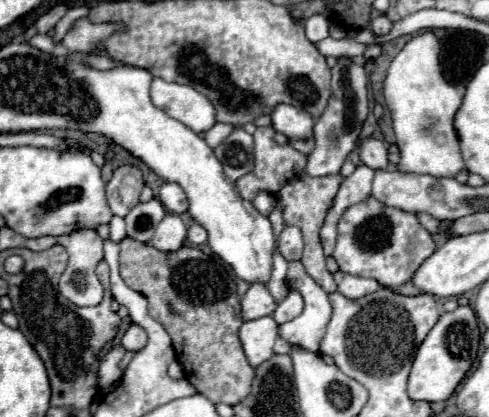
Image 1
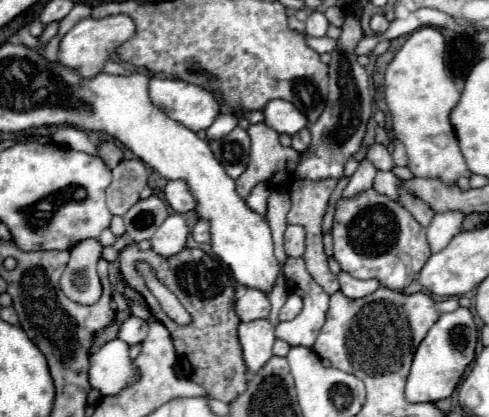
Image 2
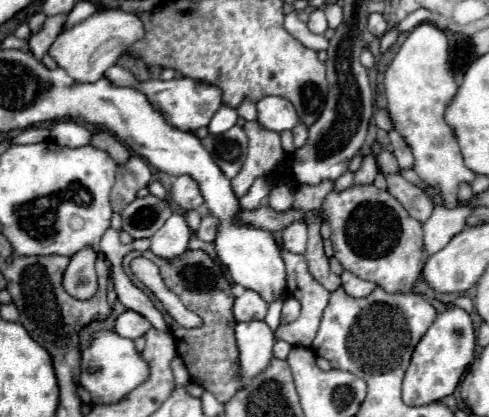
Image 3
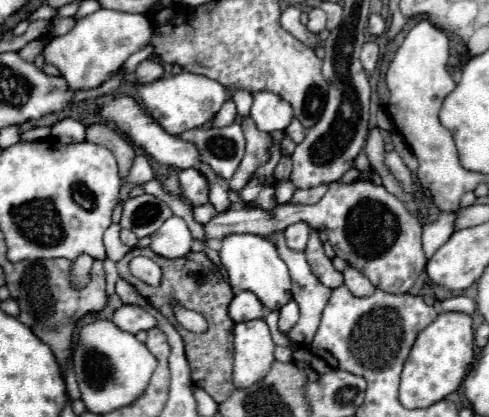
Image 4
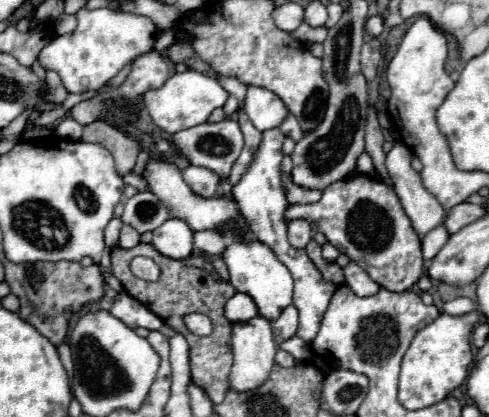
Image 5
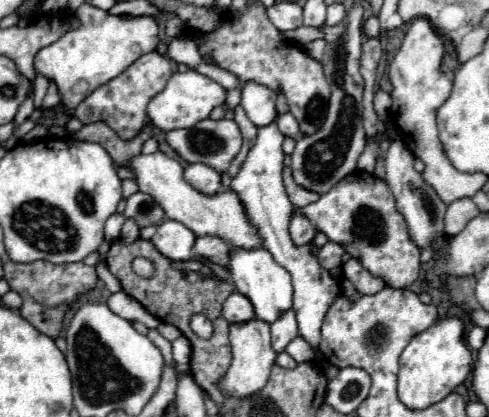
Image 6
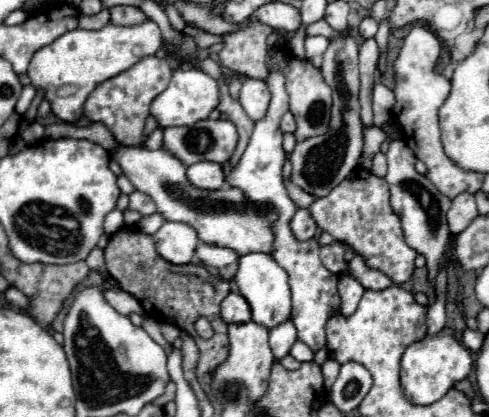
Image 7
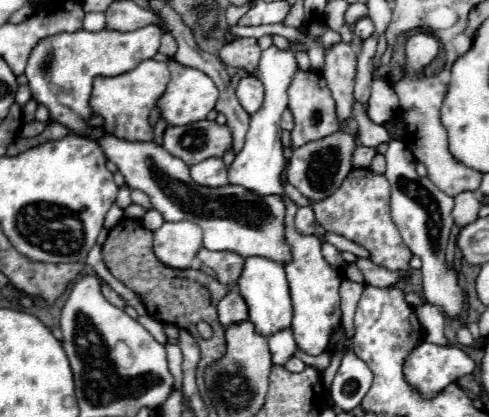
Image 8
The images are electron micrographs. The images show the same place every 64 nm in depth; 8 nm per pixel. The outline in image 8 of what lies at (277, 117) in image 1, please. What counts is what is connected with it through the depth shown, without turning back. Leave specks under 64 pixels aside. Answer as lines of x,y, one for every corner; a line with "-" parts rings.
244,76
244,78
238,82
236,96
238,96
242,108
244,108
248,114
252,114
252,112
256,112
256,108
260,108
262,100
264,100
264,86
262,86
260,80
256,80
254,76

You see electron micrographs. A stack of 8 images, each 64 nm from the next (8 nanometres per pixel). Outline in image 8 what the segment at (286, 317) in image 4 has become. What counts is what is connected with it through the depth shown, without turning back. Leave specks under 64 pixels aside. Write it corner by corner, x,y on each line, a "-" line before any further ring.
280,330
268,338
270,342
270,352
272,352
272,362
278,366
284,366
294,354
296,354
296,342
292,336
292,330

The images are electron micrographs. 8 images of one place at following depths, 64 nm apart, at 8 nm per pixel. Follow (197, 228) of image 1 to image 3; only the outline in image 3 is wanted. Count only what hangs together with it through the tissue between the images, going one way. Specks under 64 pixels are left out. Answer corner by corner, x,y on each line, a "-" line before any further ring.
208,214
208,216
202,218
202,224
200,224
200,230
196,232
196,236
204,242
214,242
216,232
218,232
218,218

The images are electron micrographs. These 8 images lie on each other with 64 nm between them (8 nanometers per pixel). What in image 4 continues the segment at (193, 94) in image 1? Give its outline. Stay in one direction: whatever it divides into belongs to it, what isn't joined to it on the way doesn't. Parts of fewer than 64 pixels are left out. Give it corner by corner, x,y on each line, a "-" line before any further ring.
180,72
168,78
160,78
154,84
148,86
136,86
138,94
142,96
146,108
154,116
154,120
168,132
168,134
180,134
184,130
192,130
198,126
204,126
214,114
222,108
222,104
230,98
226,88
200,74
192,72

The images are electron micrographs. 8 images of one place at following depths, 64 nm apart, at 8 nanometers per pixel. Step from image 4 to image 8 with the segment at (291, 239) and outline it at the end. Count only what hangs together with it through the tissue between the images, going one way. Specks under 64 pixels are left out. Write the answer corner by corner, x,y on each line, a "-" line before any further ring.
300,206
296,212
296,228
302,234
314,234
314,226
316,226
316,218
310,206

